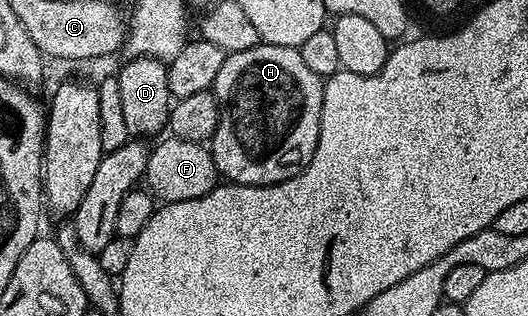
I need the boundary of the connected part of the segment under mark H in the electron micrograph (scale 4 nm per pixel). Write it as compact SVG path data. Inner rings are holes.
M259 44L244 52L227 54L212 87L218 101L218 123L208 143L219 175L240 186L271 186L300 173L312 160L312 152L316 152L323 85L323 79L304 64L301 49L293 46Z

